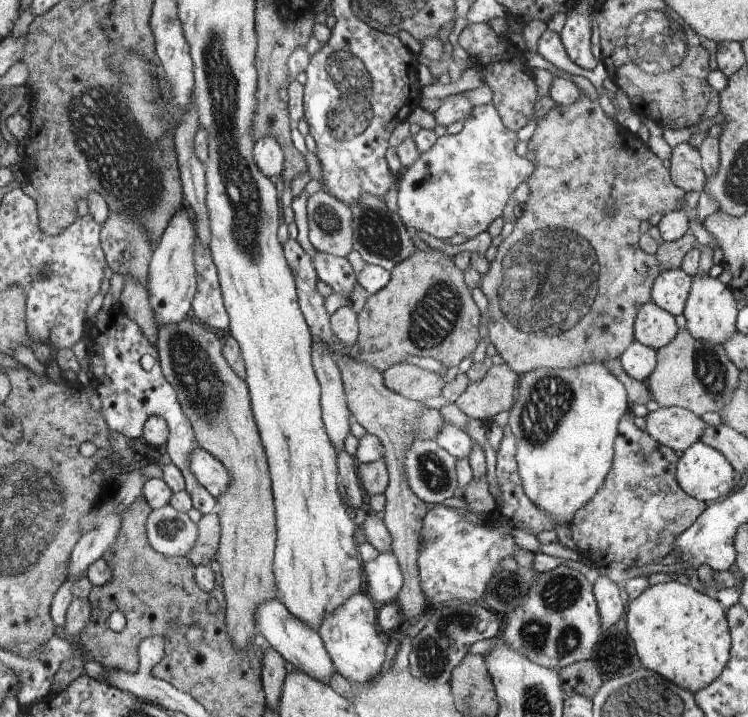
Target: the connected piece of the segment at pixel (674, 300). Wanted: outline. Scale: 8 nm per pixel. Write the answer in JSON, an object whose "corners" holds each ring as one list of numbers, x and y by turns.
{"corners":[[681,269,661,272,652,287,652,301,675,317,683,315,691,284,692,277]]}

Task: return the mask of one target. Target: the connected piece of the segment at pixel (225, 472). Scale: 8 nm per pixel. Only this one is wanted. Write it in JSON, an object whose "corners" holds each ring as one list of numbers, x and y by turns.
{"corners":[[201,447,194,452,190,460,190,470,203,488,215,499,222,496,230,486,230,472,212,453]]}

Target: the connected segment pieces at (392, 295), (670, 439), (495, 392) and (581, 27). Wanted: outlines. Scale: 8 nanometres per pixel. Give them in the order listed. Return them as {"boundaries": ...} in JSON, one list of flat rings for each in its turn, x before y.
{"boundaries":[[[417,250,391,271,390,282,379,292,368,296,366,305,357,314,358,341,349,350,356,362,366,362,384,373,394,364,406,363,408,356,434,358,448,369,456,368,478,346,478,306,472,300,472,290,466,286,462,270,454,266,453,258,439,250]],[[660,407,656,412,649,412,645,419,645,432,674,452,684,453,700,441,708,426,689,409,681,407]],[[502,364,501,366,492,366,487,370,486,376,480,382,469,382,468,388,462,392,462,395,456,400,455,404,469,418,491,422,493,416,504,410,510,411,517,398,517,387,520,381,518,375,510,366]],[[589,8,586,14,580,14,576,10,568,12,566,24,560,32,562,45,570,60,587,70,596,69,599,62,591,50,592,20,589,16,591,11]]]}

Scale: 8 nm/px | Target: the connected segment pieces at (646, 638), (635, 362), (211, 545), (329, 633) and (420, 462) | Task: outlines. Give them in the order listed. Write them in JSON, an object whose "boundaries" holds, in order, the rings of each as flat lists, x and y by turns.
{"boundaries":[[[673,581,646,588,627,608,627,632,634,642,636,655,644,668,682,689,688,689,693,694,710,686,718,676,721,676,731,658,732,638,729,624,726,624,728,614,724,614,717,599,701,594,691,585,686,586]],[[636,339,619,357,622,369,640,382,646,382,657,370,657,350,637,342]],[[216,514,203,515,200,522,198,522,198,526,199,539,197,546,187,556,187,560,192,561,195,568,199,565,208,565,213,561,221,545,221,529]],[[360,592,351,597,332,615,325,617,318,632,337,668,337,674,352,682,356,688,366,685,370,678,375,678,380,673,388,644,384,644,376,632,376,610,370,596]],[[415,440,410,449,408,476,410,489,424,502,442,503,456,490,456,458,436,440]]]}

